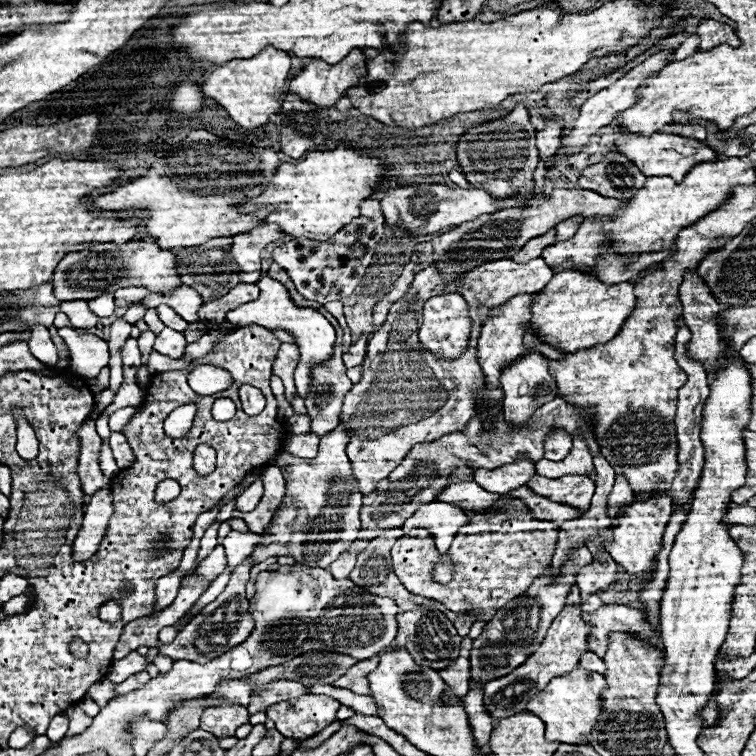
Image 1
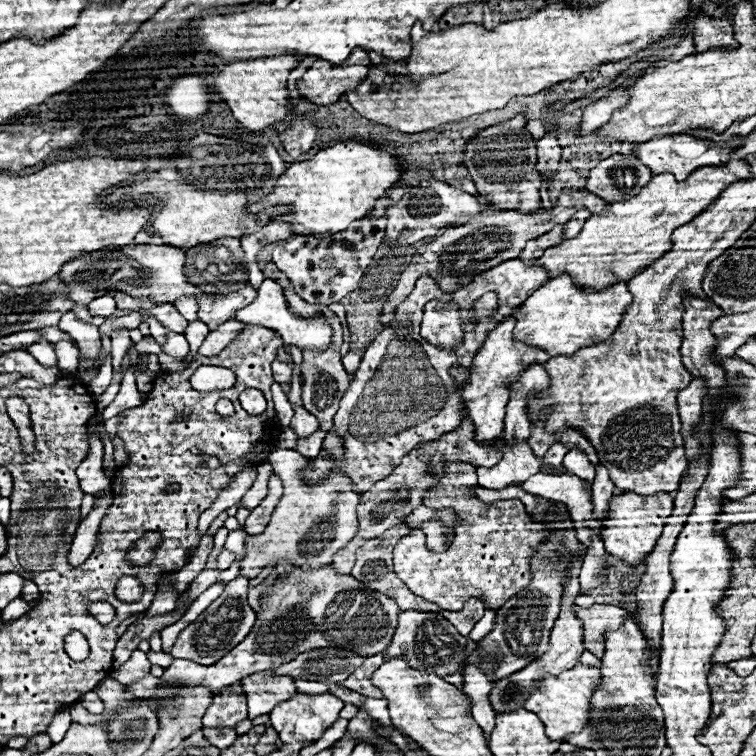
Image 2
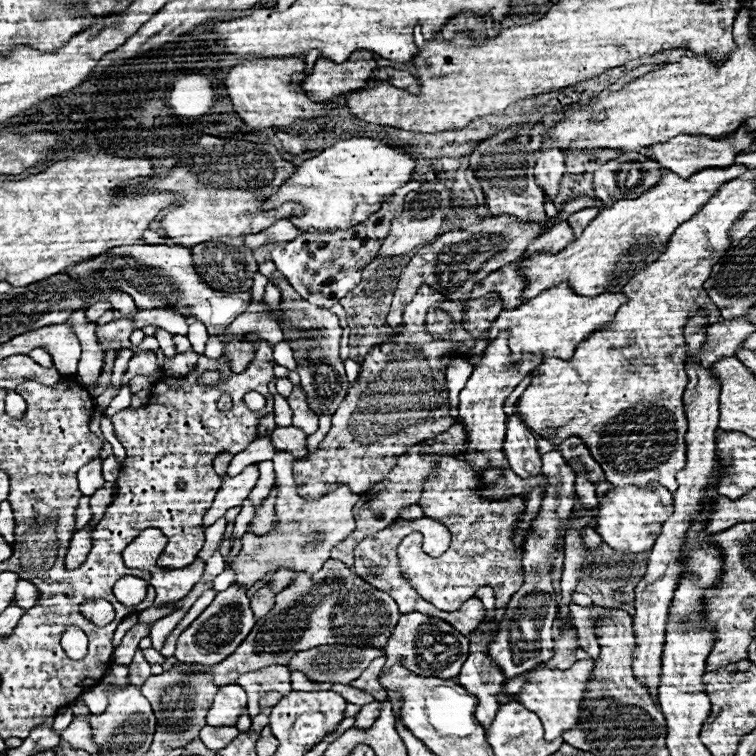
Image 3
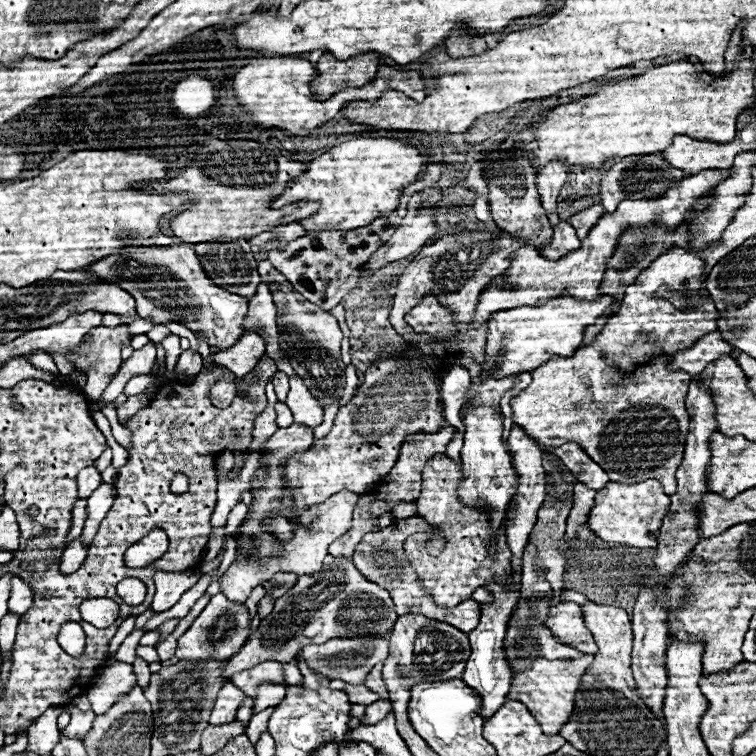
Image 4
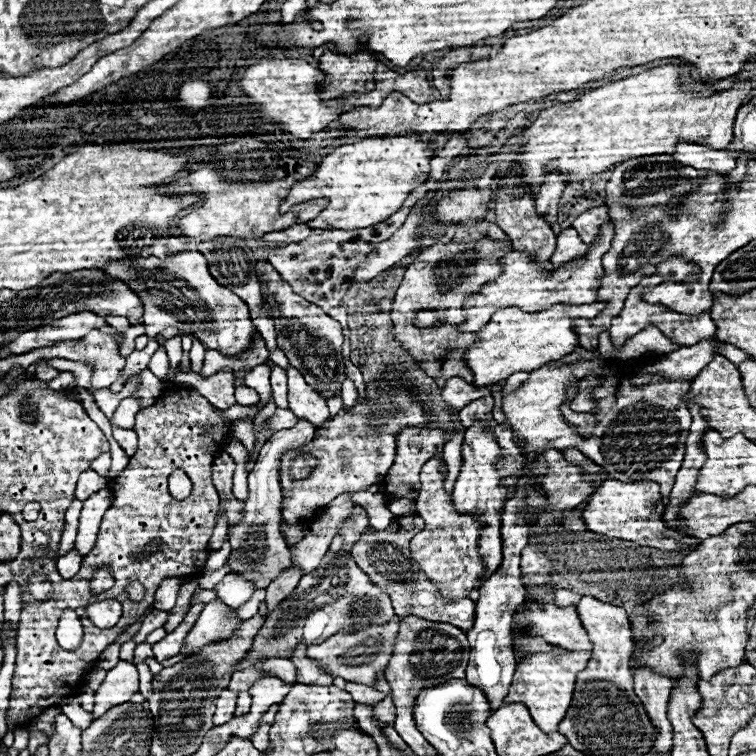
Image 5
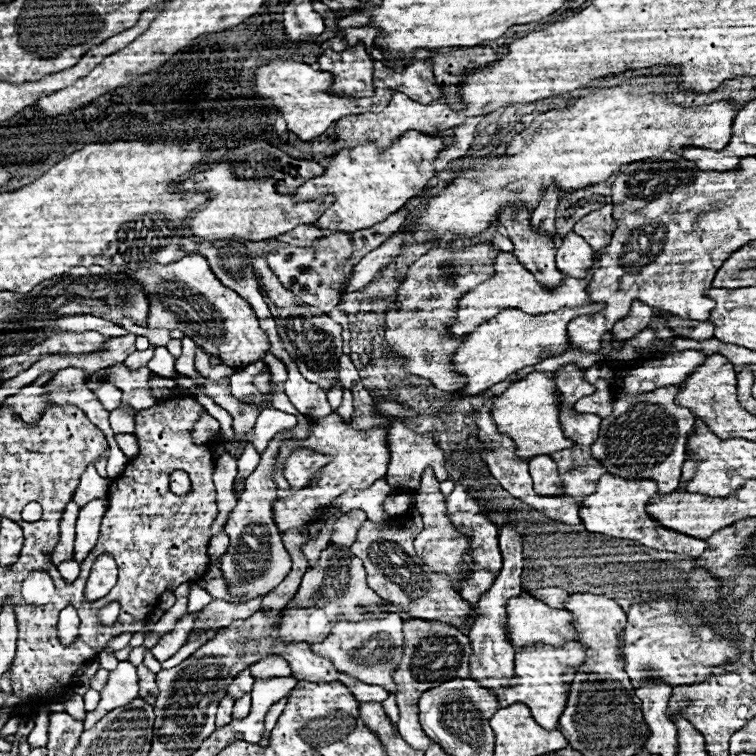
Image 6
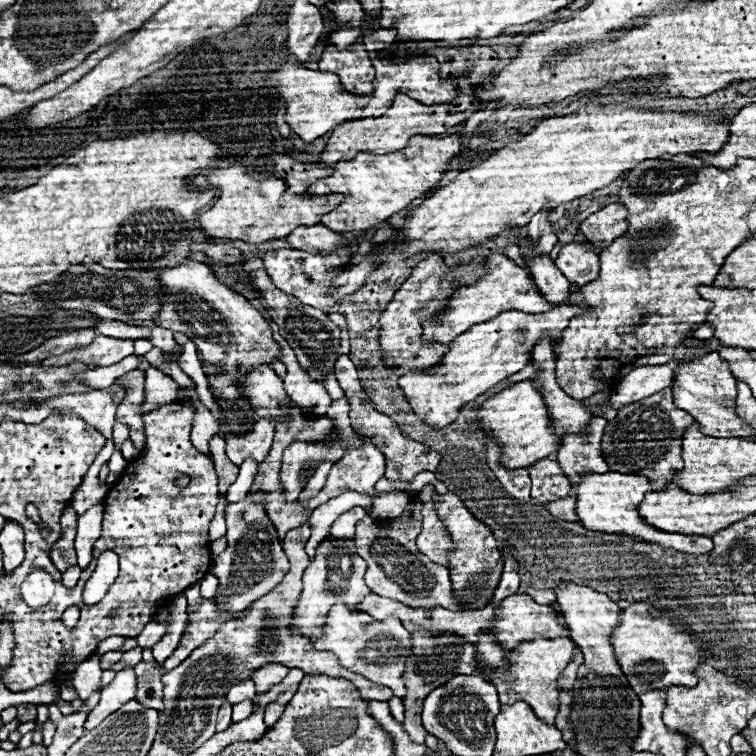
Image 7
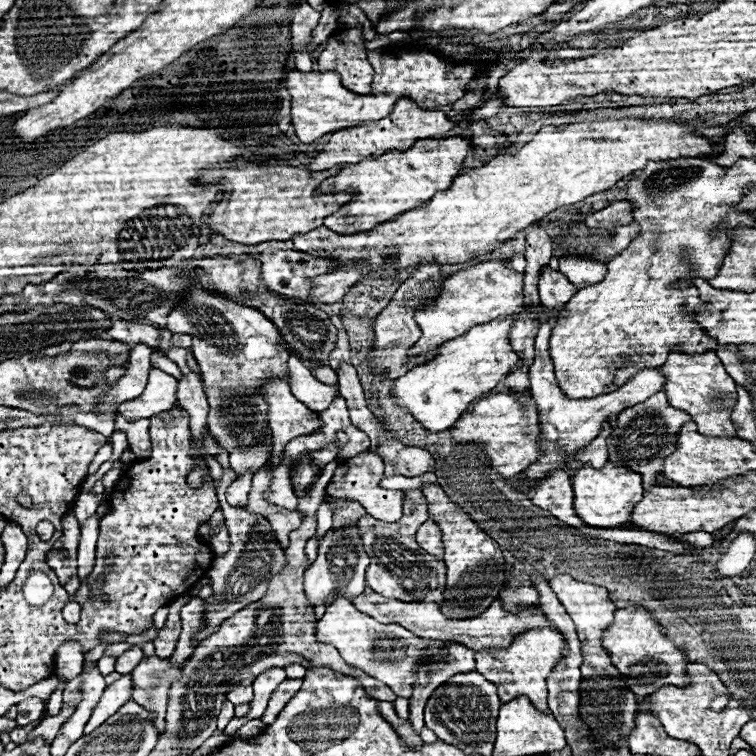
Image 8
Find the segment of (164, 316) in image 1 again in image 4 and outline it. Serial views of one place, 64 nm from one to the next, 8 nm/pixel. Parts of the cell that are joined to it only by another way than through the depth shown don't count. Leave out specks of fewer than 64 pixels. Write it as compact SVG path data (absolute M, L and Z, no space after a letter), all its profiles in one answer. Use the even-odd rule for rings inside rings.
M138 316L136 320L132 320L132 322L128 324L132 336L134 336L134 334L146 334L146 332L150 330L150 326L152 326L152 320L146 320L146 318L142 318L142 316ZM164 322L164 326L166 326L166 328L168 328L172 334L188 338L188 340L190 340L192 350L196 350L196 338L194 338L194 332L192 332L192 330L188 330L188 328L186 328L182 322Z

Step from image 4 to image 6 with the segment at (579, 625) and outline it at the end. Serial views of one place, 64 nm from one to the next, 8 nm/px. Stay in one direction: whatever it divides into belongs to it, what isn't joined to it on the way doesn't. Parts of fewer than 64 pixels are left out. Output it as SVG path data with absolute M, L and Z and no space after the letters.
M522 594L516 600L508 600L508 638L512 646L526 646L526 644L550 644L562 646L566 642L578 642L580 634L572 626L572 612L564 608L550 608L548 604L532 598L530 594Z

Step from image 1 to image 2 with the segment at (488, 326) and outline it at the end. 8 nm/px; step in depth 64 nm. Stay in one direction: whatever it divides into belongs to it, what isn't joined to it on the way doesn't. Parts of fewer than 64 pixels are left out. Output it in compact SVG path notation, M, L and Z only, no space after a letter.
M520 306L512 310L510 316L506 316L504 322L496 324L494 330L488 332L486 340L482 342L480 350L474 356L474 372L470 376L470 382L462 390L462 400L466 402L466 416L474 420L476 428L476 440L492 442L502 436L504 426L504 414L506 414L506 402L508 402L508 380L516 380L520 376L520 368L526 368L532 362L546 362L550 360L550 354L540 348L524 346L524 342L514 340L514 324L516 324L516 312Z

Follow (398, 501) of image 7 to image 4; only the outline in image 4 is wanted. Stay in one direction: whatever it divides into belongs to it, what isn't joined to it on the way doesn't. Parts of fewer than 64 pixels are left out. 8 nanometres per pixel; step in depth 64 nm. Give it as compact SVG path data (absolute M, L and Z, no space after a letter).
M398 504L398 506L392 510L392 514L394 514L396 520L404 520L404 518L416 516L418 510L416 510L416 504Z

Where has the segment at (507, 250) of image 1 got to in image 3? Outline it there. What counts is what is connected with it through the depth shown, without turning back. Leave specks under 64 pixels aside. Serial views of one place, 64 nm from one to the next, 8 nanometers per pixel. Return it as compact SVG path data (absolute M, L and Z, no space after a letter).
M574 198L564 202L564 208L556 214L556 218L550 218L546 226L540 226L536 222L522 222L514 216L482 216L474 224L470 224L464 230L450 230L442 236L438 236L434 242L424 244L410 264L402 270L398 278L398 286L394 290L394 300L390 306L390 314L386 316L386 322L400 330L400 312L402 306L412 300L412 294L416 294L416 288L420 284L438 286L440 294L452 294L450 298L468 298L468 292L474 288L476 282L482 280L482 276L488 276L488 272L496 272L496 268L502 268L504 264L510 264L518 260L524 254L524 248L528 242L532 242L536 236L540 236L546 228L558 222L566 222L572 212L578 212L580 208L602 208L602 202L598 198Z

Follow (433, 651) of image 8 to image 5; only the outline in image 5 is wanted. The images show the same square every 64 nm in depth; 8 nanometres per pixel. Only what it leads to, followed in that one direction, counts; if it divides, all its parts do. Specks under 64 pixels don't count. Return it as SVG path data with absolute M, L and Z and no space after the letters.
M394 616L386 626L380 628L366 628L360 632L340 632L336 636L330 636L328 640L324 640L324 644L312 644L306 648L308 658L316 660L320 666L326 668L328 674L332 676L340 676L346 682L356 682L356 684L372 684L376 678L376 672L384 672L384 668L388 666L388 660L392 656L392 644L396 638L396 620L400 620L398 616Z

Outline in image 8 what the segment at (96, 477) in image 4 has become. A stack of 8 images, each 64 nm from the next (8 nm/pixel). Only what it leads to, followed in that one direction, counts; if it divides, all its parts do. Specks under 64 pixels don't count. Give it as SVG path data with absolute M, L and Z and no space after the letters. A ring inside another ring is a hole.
M108 442L108 444L104 444L104 446L98 450L98 454L94 456L94 460L92 460L92 464L90 464L88 474L94 474L94 472L100 468L100 464L104 464L106 460L110 460L110 456L112 456L112 444ZM80 492L74 500L74 514L78 518L78 522L86 520L88 516L92 516L92 512L96 512L96 508L104 502L104 494L94 494L94 492Z

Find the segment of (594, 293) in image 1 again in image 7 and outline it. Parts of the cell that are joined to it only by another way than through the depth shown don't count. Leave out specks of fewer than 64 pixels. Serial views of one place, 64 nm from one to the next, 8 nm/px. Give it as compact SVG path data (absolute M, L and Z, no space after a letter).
M556 306L544 314L526 314L520 310L506 310L496 318L472 326L468 332L460 334L454 342L450 342L450 350L432 372L408 372L398 378L398 386L404 390L408 400L412 400L412 408L420 420L432 424L434 428L448 426L456 420L460 406L476 400L486 390L494 388L506 376L522 370L526 364L532 364L532 350L540 338L550 338L556 342L568 320L586 312L588 308L580 306Z

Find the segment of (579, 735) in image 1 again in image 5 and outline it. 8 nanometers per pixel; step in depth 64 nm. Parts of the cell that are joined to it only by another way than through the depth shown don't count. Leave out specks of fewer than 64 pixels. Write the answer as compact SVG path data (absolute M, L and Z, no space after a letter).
M570 652L568 656L550 656L550 654L536 654L536 656L526 656L518 666L516 674L510 686L508 696L504 698L506 704L510 702L522 702L528 706L534 722L544 730L544 732L556 732L558 724L566 716L572 694L574 694L574 684L578 672L586 668L590 660L590 652Z

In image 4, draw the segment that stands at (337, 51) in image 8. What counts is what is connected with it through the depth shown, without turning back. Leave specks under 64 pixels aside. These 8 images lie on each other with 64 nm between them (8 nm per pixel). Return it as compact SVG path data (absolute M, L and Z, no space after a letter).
M364 52L348 58L346 62L338 62L332 54L324 54L318 60L316 70L318 76L310 82L310 90L316 100L324 102L346 88L362 88L372 82L378 70L378 54Z

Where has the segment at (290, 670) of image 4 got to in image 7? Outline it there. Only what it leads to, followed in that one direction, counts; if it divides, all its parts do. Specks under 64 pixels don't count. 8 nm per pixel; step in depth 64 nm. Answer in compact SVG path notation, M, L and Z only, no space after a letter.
M264 664L252 672L252 680L256 684L256 690L264 692L264 688L270 688L272 684L276 684L276 680L282 680L288 672L290 668L284 664Z

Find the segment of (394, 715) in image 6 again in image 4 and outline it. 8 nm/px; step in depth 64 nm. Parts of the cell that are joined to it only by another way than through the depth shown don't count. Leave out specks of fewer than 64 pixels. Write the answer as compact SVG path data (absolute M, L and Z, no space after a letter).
M378 700L370 706L366 706L366 712L364 712L364 724L376 724L380 718L384 718L388 712L392 710L392 704L390 700Z

